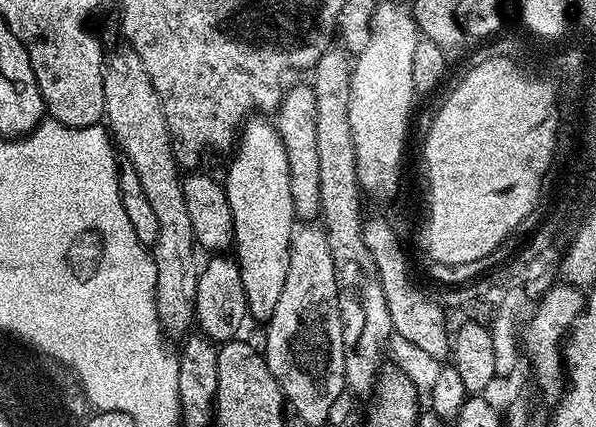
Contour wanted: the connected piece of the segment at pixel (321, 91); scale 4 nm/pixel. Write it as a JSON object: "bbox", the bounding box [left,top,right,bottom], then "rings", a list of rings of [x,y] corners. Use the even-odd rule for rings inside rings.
{"bbox":[311,45,394,396],"rings":[[[340,45],[330,46],[313,66],[311,85],[315,92],[315,152],[319,152],[319,198],[321,200],[320,217],[323,219],[327,244],[331,244],[331,260],[335,260],[335,280],[343,324],[343,352],[345,353],[345,384],[357,396],[372,395],[375,379],[382,369],[381,353],[385,354],[387,343],[394,333],[391,313],[388,312],[387,300],[377,277],[377,268],[371,253],[363,242],[363,212],[361,198],[363,191],[357,180],[357,161],[355,160],[355,140],[351,140],[351,124],[347,116],[349,89],[353,75],[353,62],[348,50]]]}

